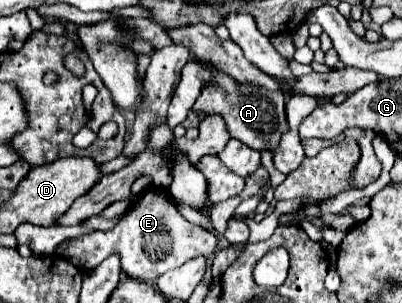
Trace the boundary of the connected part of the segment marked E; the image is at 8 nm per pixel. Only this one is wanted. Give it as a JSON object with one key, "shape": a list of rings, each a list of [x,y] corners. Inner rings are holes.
{"shape":[[[155,187],[143,191],[137,203],[125,213],[125,217],[111,231],[95,231],[85,237],[72,239],[63,257],[81,269],[91,270],[97,267],[111,253],[121,257],[121,267],[127,275],[141,281],[155,281],[163,273],[181,267],[185,261],[203,255],[209,257],[217,247],[217,237],[211,231],[205,231],[177,211],[171,203],[171,197],[165,191]]]}

